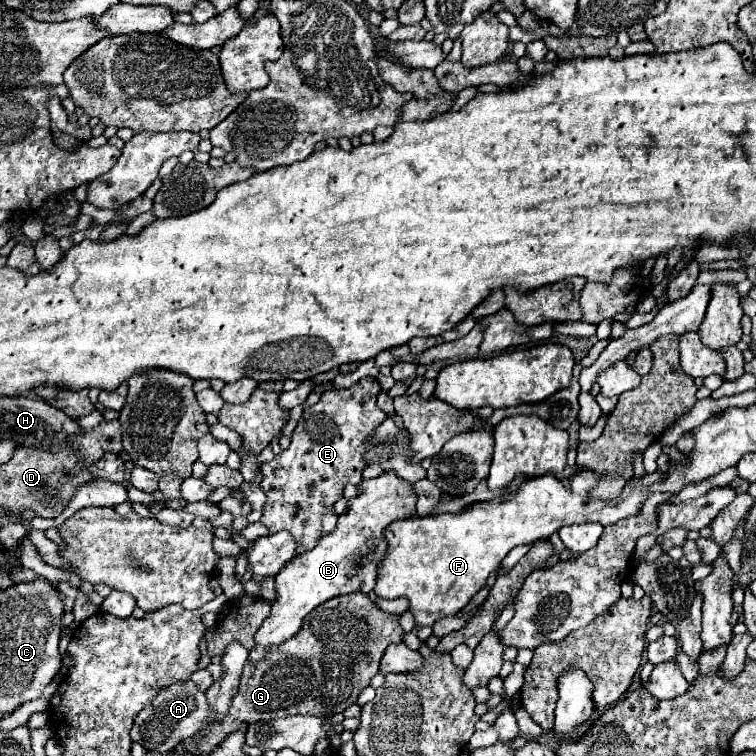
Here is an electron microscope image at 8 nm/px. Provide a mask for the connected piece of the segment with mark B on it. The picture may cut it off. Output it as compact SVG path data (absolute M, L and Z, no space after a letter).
M384 472L378 478L360 482L360 494L348 500L348 510L338 516L336 530L318 538L316 548L292 558L280 574L276 574L276 592L278 598L272 604L270 616L262 622L260 630L254 636L254 648L250 650L250 664L260 662L270 646L278 646L290 640L302 626L312 608L324 604L326 600L350 594L364 592L368 594L376 582L376 566L382 560L388 542L384 530L398 518L408 518L416 514L416 492L410 482L398 478L392 472Z

